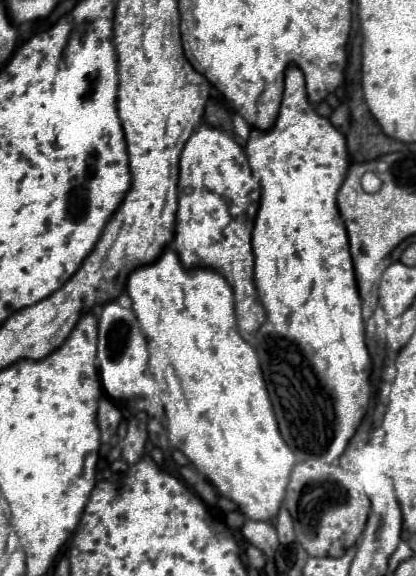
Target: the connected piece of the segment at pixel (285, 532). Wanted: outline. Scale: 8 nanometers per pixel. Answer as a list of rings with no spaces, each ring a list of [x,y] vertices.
[[[286,508],[280,510],[276,516],[276,530],[278,530],[278,540],[282,546],[290,546],[294,542],[294,528],[292,528],[292,518]]]

